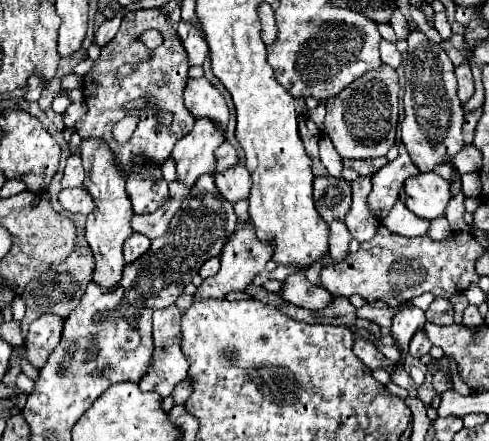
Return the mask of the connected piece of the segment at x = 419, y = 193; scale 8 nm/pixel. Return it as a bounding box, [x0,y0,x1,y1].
[405,172,451,220]

